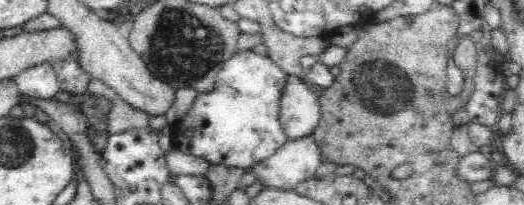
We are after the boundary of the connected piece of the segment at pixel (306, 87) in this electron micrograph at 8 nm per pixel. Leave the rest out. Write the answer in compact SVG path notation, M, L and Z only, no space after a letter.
M286 75L279 98L279 121L289 140L313 134L320 120L318 90L302 75Z

